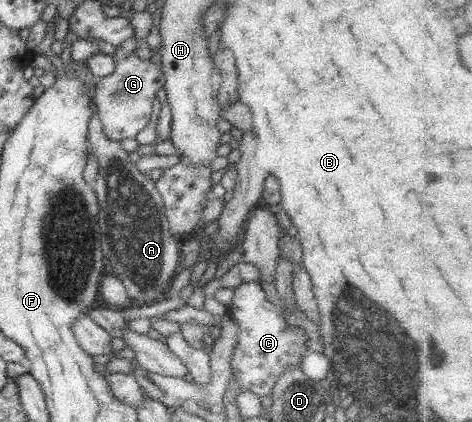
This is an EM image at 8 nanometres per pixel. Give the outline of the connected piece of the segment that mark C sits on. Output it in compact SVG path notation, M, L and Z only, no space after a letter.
M242 282L232 289L227 314L236 321L240 332L230 358L231 375L234 375L240 392L252 392L259 397L271 393L282 372L300 362L308 352L308 338L302 329L290 328L286 324L282 310L266 300L264 288L259 282Z

